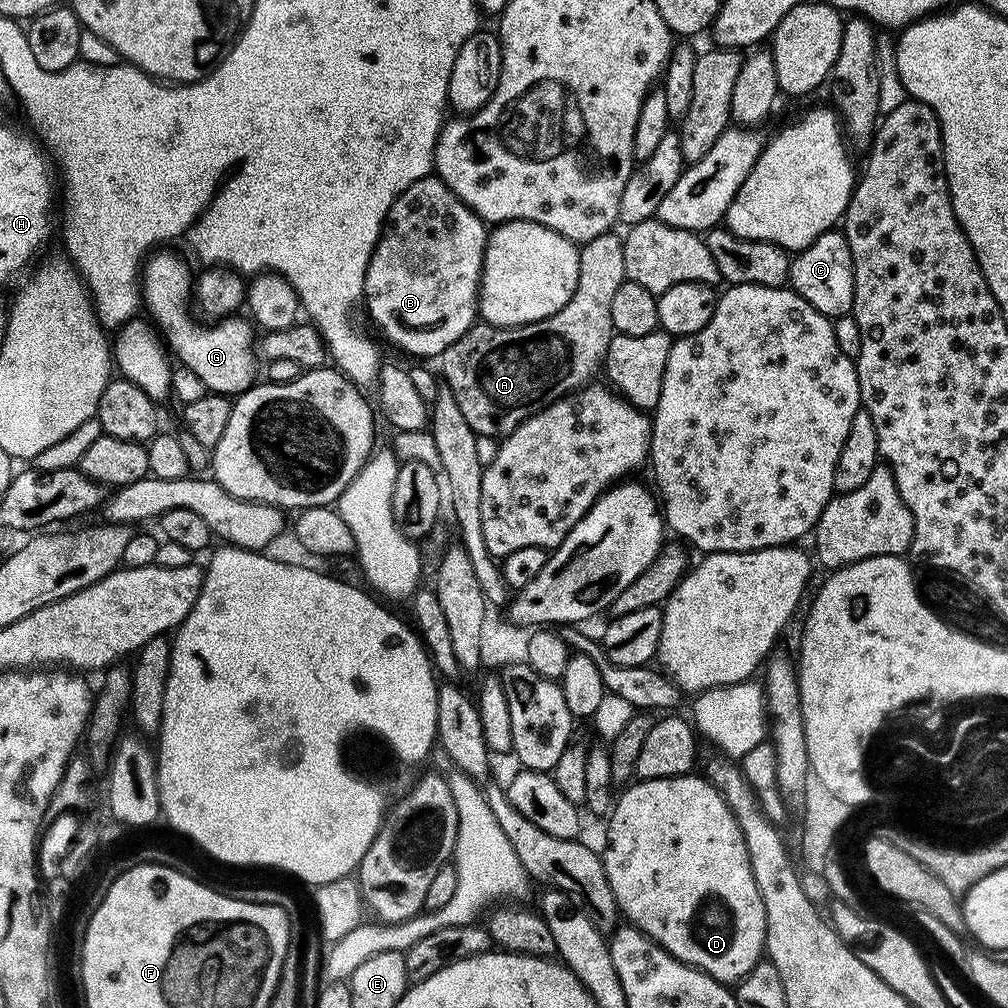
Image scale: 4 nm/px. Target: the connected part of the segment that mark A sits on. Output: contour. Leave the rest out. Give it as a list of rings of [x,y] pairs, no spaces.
[[[609,230],[598,234],[598,238],[588,241],[587,244],[580,248],[580,265],[578,266],[578,286],[574,290],[574,294],[570,298],[570,302],[566,302],[566,306],[562,306],[562,310],[558,310],[550,318],[539,320],[533,324],[523,324],[517,328],[495,328],[493,324],[485,324],[477,322],[472,325],[472,329],[466,334],[462,334],[462,338],[458,338],[458,342],[454,342],[446,351],[441,352],[438,357],[439,375],[442,377],[443,383],[450,386],[450,390],[454,390],[454,402],[458,402],[458,406],[462,409],[462,418],[466,418],[466,422],[470,422],[470,426],[475,430],[477,437],[495,436],[503,438],[514,431],[518,425],[528,416],[533,416],[535,412],[540,412],[546,406],[550,406],[556,400],[561,400],[587,385],[588,380],[597,371],[601,371],[604,359],[608,353],[608,347],[616,332],[614,326],[614,318],[610,315],[610,310],[614,303],[614,294],[618,290],[618,286],[622,286],[626,279],[624,274],[624,241],[619,235],[615,236],[615,231]]]

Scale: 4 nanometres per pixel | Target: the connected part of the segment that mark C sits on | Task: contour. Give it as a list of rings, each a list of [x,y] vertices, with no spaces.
[[[843,231],[823,232],[810,246],[799,249],[788,265],[788,284],[822,315],[829,318],[849,315],[854,302],[854,262]]]

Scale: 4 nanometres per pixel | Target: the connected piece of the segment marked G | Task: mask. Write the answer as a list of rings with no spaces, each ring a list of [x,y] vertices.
[[[156,250],[147,257],[140,278],[142,304],[158,325],[159,335],[166,341],[171,355],[176,355],[181,365],[190,367],[202,378],[209,393],[232,398],[245,392],[258,380],[258,352],[254,347],[254,336],[252,340],[253,325],[240,314],[226,316],[212,323],[192,320],[188,304],[190,308],[194,300],[194,272],[188,269],[182,257],[171,256],[164,251],[168,250]]]

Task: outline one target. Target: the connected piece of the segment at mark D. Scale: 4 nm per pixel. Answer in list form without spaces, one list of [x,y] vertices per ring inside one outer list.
[[[689,774],[687,776],[671,776],[670,778],[658,778],[657,780],[640,780],[639,782],[632,782],[627,785],[628,788],[624,793],[617,795],[614,800],[614,807],[607,817],[608,823],[608,845],[602,848],[602,859],[604,862],[604,869],[606,870],[606,878],[610,882],[610,890],[616,899],[616,907],[622,913],[623,919],[629,924],[635,924],[641,932],[644,932],[650,939],[655,940],[657,944],[661,944],[667,952],[674,958],[678,958],[684,964],[689,964],[691,968],[702,970],[710,978],[714,978],[720,984],[729,986],[735,985],[737,982],[744,979],[750,974],[750,970],[754,970],[754,966],[760,963],[762,957],[765,955],[766,949],[764,947],[764,939],[766,938],[766,910],[762,902],[762,894],[758,894],[758,882],[754,882],[754,870],[750,866],[750,858],[746,850],[746,842],[742,838],[742,830],[738,826],[738,822],[734,818],[734,814],[730,810],[730,806],[726,806],[726,802],[722,798],[722,794],[715,788],[711,782],[703,775],[696,776],[697,774]]]

